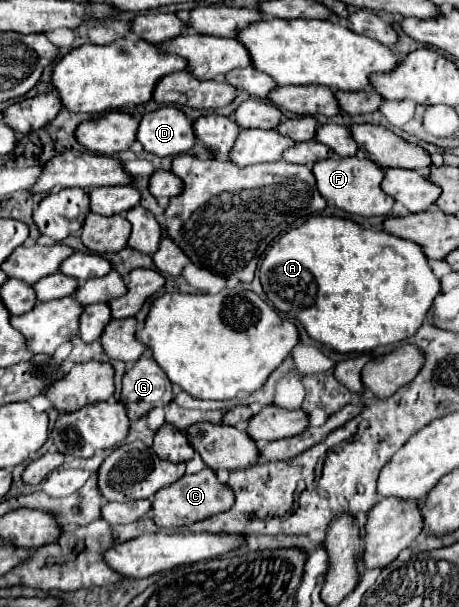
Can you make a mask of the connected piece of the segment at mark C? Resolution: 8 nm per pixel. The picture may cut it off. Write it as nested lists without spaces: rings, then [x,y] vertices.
[[[203,468],[201,472],[183,476],[179,478],[179,482],[173,482],[171,486],[159,490],[159,494],[155,494],[151,510],[153,510],[153,522],[159,528],[179,528],[215,516],[219,512],[225,512],[231,506],[233,506],[233,492],[221,482],[217,482],[217,476],[211,468]]]

